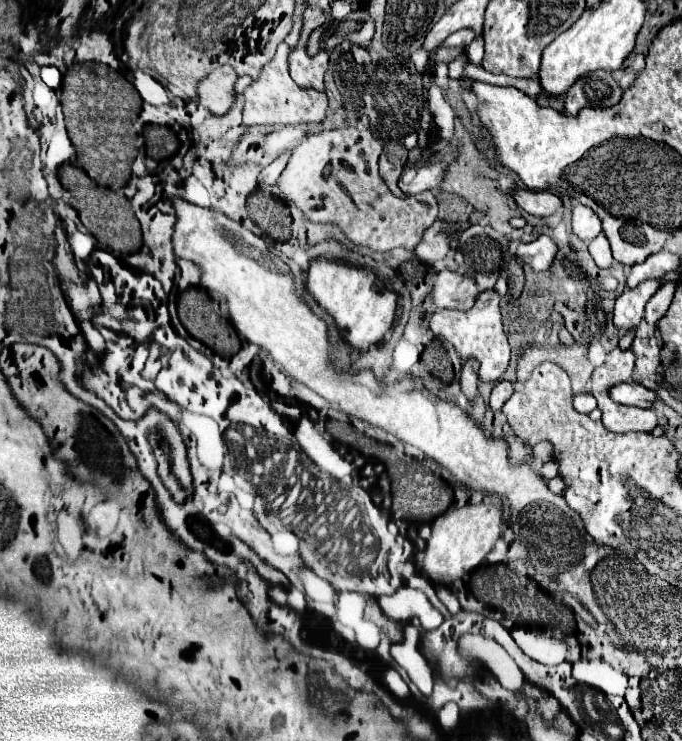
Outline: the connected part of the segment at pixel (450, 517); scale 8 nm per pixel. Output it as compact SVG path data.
M463 505L447 509L431 523L431 539L421 561L421 573L435 585L453 585L465 575L473 573L489 555L497 539L501 537L503 507L501 505Z

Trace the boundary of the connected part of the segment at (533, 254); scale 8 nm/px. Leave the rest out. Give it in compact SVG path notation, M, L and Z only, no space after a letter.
M539 235L531 243L519 243L519 241L513 243L509 251L523 267L529 267L531 271L539 273L539 271L549 269L551 261L557 253L557 245L551 241L551 237Z

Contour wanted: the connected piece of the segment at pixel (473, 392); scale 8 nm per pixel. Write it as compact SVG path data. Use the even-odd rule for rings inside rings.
M469 361L463 365L463 371L461 371L461 379L459 379L459 385L461 385L461 391L463 395L467 397L467 401L475 401L477 399L477 369L479 365L475 361Z

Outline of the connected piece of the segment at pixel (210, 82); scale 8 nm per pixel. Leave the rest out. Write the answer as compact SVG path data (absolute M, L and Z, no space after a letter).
M219 67L197 85L197 103L213 115L225 115L235 101L235 81L237 75L231 67Z

